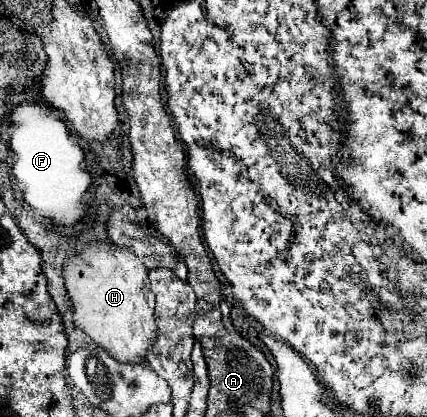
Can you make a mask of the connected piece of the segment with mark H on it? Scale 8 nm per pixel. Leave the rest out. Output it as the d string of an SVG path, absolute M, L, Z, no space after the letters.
M91 242L83 254L77 254L71 260L67 260L65 286L75 306L73 320L77 328L81 328L97 346L109 350L109 354L113 354L113 358L117 358L119 362L145 362L145 354L157 334L157 324L153 316L155 296L149 286L145 264L131 250L109 246L103 242Z

